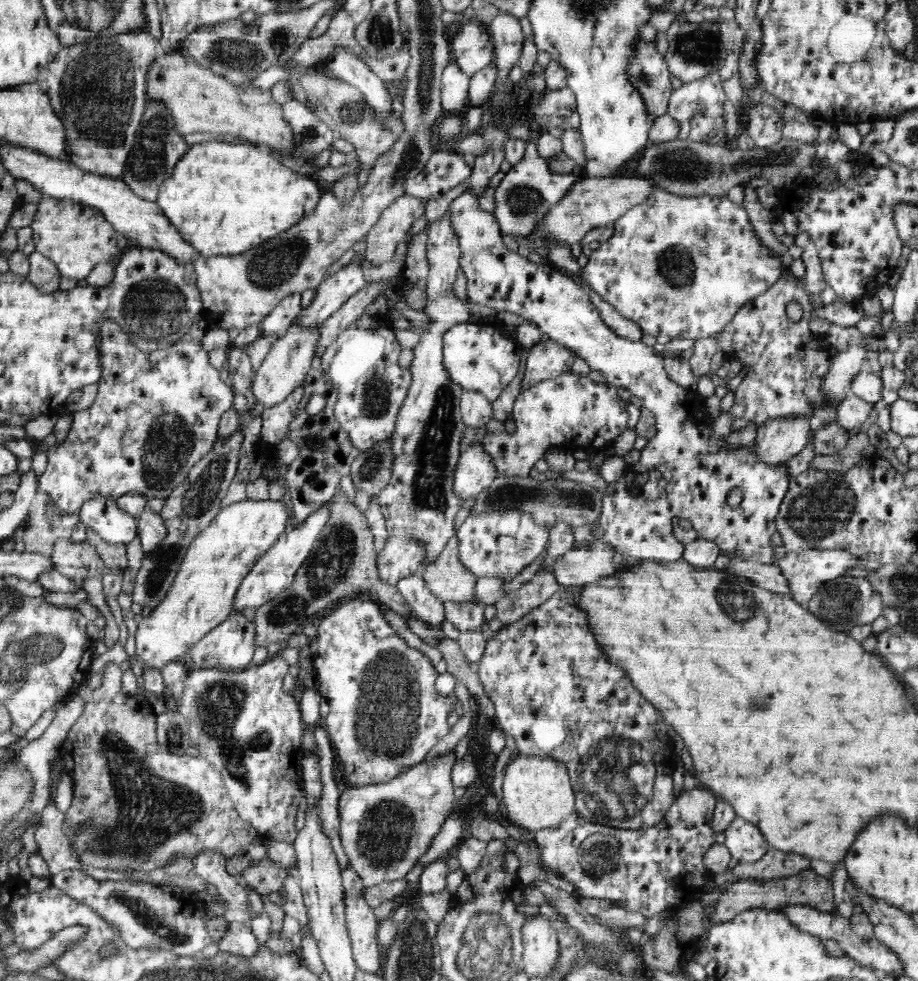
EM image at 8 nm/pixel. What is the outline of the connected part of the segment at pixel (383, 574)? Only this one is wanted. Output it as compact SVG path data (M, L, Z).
M388 535L375 560L379 581L395 586L401 578L420 569L423 547L414 539Z

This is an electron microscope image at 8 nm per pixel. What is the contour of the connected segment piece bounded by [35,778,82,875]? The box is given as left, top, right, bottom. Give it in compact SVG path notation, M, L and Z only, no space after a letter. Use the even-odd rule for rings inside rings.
M50 778L48 802L40 815L41 820L35 830L38 850L40 854L43 854L51 875L64 870L78 870L82 867L78 862L78 856L72 852L63 833L65 813L59 811L56 805L53 792L56 784L57 781Z

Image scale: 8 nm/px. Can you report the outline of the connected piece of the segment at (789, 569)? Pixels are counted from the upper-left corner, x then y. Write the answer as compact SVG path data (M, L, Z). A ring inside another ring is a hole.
M811 549L788 553L784 558L775 559L775 563L787 580L792 600L796 600L798 604L802 604L806 608L806 602L819 590L820 584L826 583L827 580L843 578L842 574L854 566L859 566L861 559L862 556L852 555L850 552L844 552L843 549Z

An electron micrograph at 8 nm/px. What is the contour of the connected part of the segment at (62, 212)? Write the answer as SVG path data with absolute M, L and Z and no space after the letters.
M43 196L39 210L29 225L33 230L35 250L50 257L58 266L61 277L76 279L76 286L88 285L86 279L100 264L116 264L128 249L135 246L128 237L122 236L99 209L84 202Z

